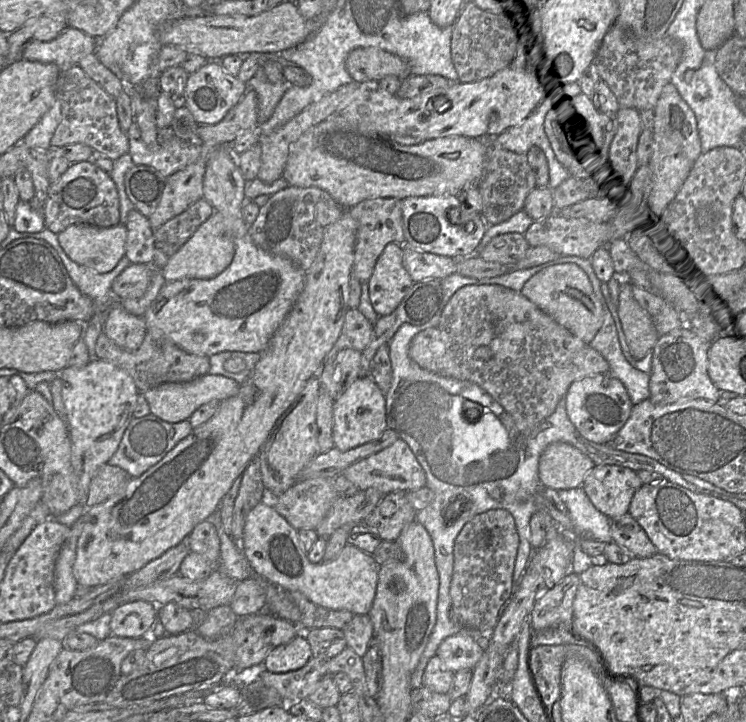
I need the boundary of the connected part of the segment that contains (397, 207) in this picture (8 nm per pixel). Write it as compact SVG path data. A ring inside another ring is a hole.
M397 198L368 199L346 210L357 223L353 273L361 282L368 282L386 245L391 242L405 244L402 200Z

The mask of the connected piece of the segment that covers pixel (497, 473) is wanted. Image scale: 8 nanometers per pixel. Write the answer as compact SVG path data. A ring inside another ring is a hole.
M454 273L442 281L443 300L439 311L425 324L403 324L388 342L392 366L392 381L386 395L387 428L395 431L412 450L426 474L426 487L434 493L432 502L417 512L415 520L425 527L434 547L435 565L439 575L436 623L411 675L412 689L422 685L423 673L428 661L436 655L440 643L459 631L459 625L452 619L450 585L454 566L454 543L464 527L476 515L493 509L505 509L514 518L519 535L519 547L513 573L513 592L520 584L529 561L534 553L530 542L530 519L536 511L537 494L542 484L539 478L539 458L552 443L564 442L579 449L595 465L617 465L635 472L647 470L662 475L667 481L692 492L712 494L700 490L687 482L684 477L665 467L658 461L640 454L632 454L613 449L607 443L598 444L585 439L569 420L565 408L565 397L555 411L539 423L528 434L522 434L512 416L477 384L444 377L437 372L421 368L409 356L412 339L419 332L437 327L444 307L451 296L466 285L479 284L479 280ZM491 488L503 490L500 500L489 496ZM461 496L470 501L470 509L464 510L451 523L445 518L446 509Z

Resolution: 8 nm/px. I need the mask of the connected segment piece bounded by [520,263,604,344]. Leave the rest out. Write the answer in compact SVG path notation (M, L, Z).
M558 264L539 271L520 293L584 343L589 344L603 324L604 305L596 297L586 273L576 264Z

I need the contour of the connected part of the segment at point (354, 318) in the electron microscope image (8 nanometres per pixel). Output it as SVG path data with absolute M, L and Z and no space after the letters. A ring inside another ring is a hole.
M358 308L348 309L341 333L327 353L325 362L333 359L341 350L350 348L362 352L370 343L374 324Z

